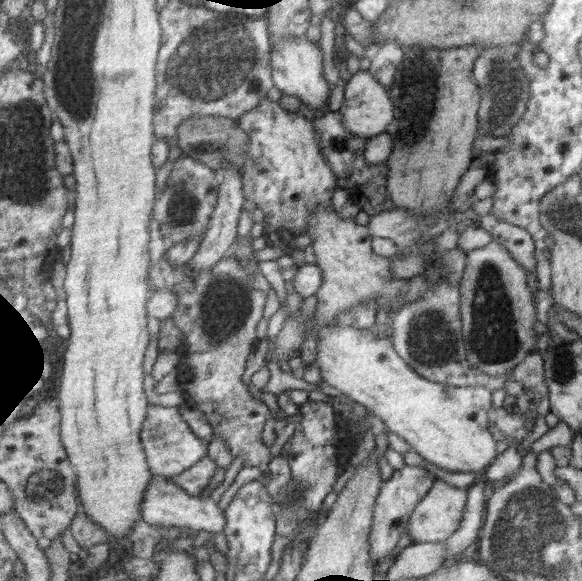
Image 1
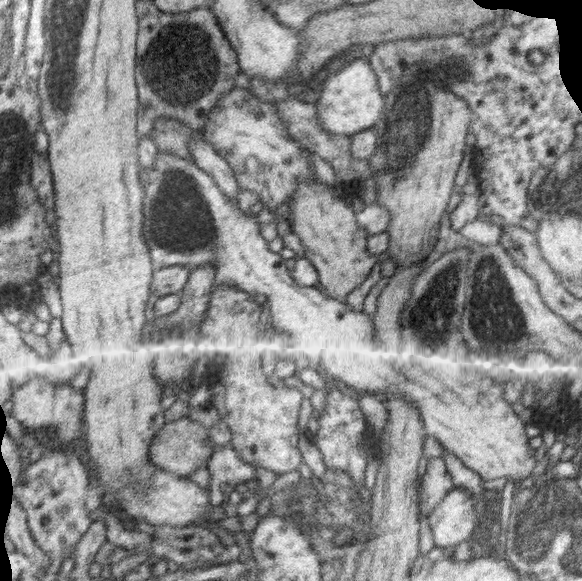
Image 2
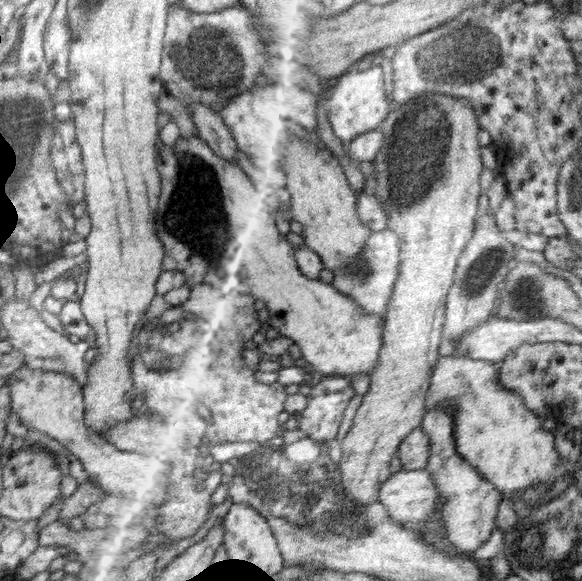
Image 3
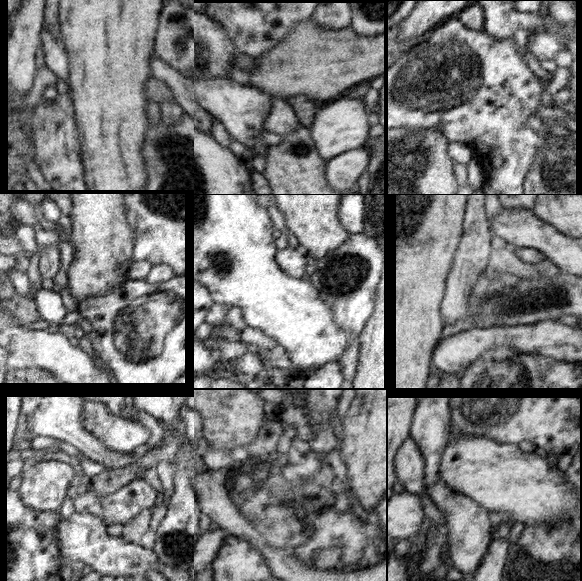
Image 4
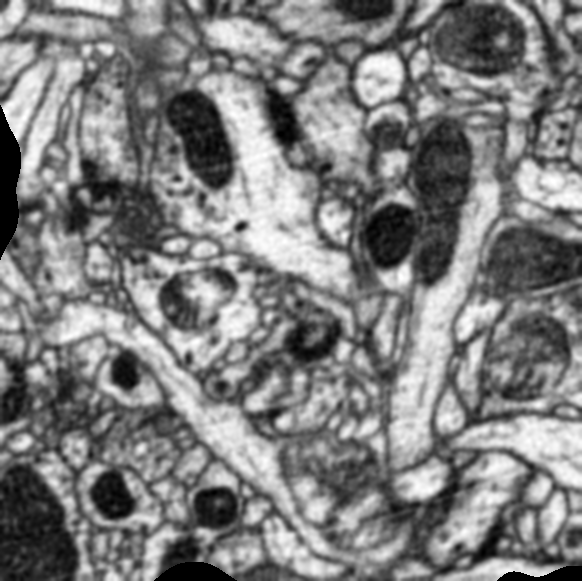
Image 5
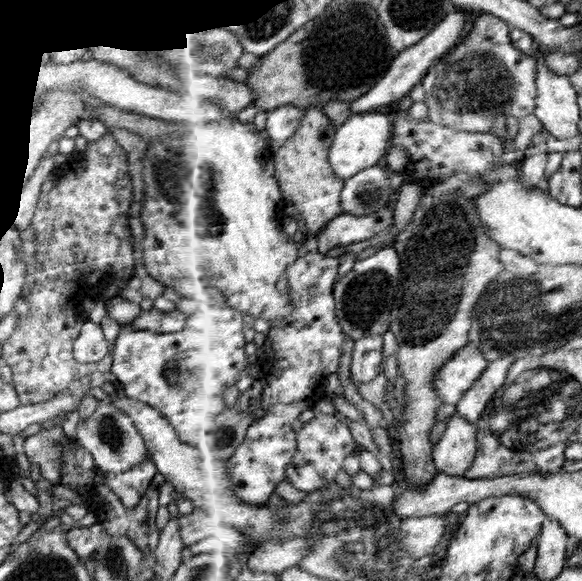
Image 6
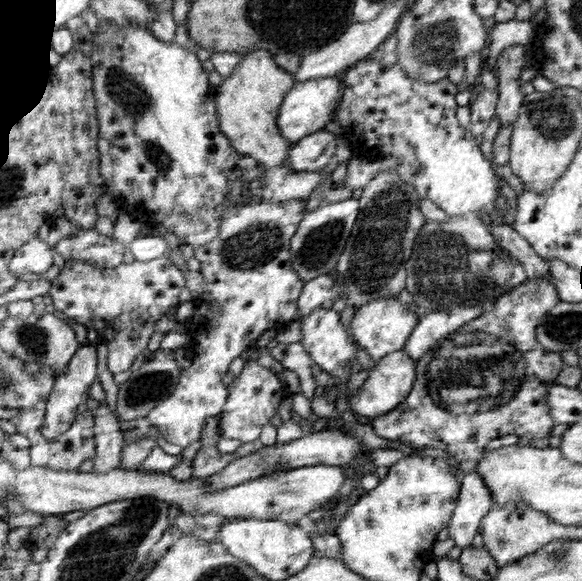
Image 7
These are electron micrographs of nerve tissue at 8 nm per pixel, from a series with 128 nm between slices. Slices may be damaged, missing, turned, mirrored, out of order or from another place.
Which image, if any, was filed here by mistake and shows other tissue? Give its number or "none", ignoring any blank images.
none

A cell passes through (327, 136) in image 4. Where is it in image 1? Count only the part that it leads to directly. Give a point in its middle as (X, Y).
(368, 111)

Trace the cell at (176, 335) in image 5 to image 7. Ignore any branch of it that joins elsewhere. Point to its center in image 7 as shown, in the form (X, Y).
(123, 304)

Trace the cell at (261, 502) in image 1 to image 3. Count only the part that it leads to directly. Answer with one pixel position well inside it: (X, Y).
(250, 542)

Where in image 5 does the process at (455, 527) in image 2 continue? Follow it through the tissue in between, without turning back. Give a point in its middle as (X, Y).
(423, 484)

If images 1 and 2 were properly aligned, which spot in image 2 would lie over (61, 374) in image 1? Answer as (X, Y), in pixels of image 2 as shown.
(83, 389)

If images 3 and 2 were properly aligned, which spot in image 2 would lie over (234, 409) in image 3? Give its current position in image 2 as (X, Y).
(251, 421)

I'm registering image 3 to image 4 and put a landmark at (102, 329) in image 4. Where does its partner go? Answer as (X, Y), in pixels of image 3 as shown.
(122, 339)

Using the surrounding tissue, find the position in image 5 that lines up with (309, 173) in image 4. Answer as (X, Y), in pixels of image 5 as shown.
(355, 123)

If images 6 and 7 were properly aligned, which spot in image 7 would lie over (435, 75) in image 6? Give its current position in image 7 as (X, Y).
(398, 36)

